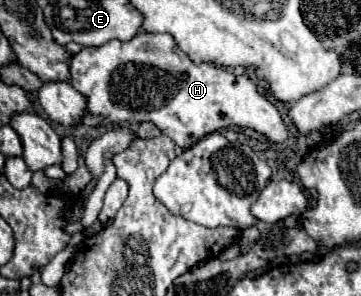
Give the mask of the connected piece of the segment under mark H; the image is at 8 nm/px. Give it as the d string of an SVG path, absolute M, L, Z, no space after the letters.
M139 32L131 42L111 40L111 42L103 44L103 46L97 46L97 48L83 48L83 50L77 52L77 54L73 56L73 60L71 60L71 86L87 98L87 110L89 110L89 114L103 114L103 116L105 116L105 124L139 124L139 122L151 120L153 124L157 124L157 126L161 128L161 132L163 132L165 136L169 136L169 138L171 138L177 146L181 146L181 148L189 148L193 142L199 142L205 134L211 134L211 132L217 132L217 130L227 130L227 128L253 128L253 130L265 134L271 142L283 144L283 142L287 140L287 126L285 126L285 122L281 120L277 108L275 108L265 96L259 94L259 90L257 90L257 86L255 86L253 82L251 82L251 88L249 88L249 90L233 90L233 88L229 88L229 86L235 86L235 84L233 84L235 80L239 82L239 88L241 88L241 82L245 82L245 84L251 82L247 76L235 76L231 70L223 70L223 68L219 68L219 66L215 66L215 64L207 64L207 62L195 64L195 62L175 44L175 38L173 38L171 34L149 34L149 32Z

